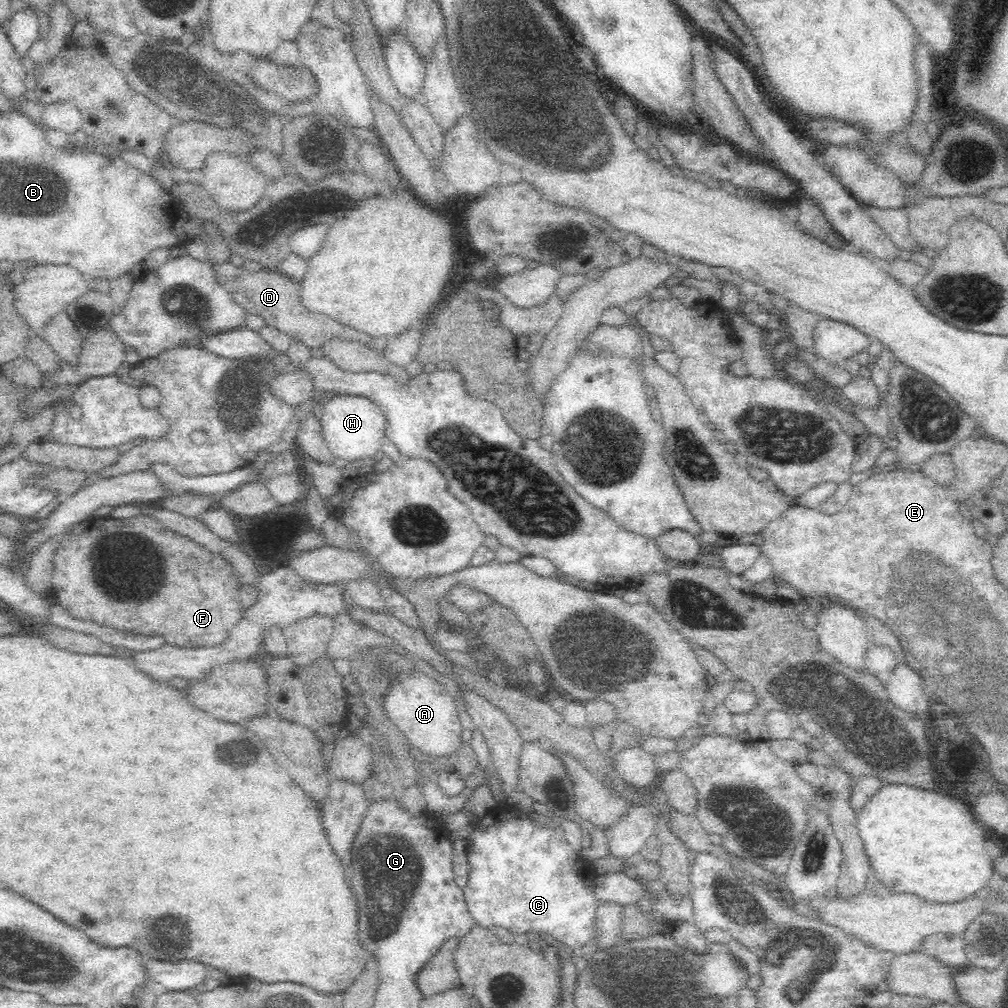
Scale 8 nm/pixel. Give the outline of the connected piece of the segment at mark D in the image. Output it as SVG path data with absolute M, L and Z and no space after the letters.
M214 265L213 267L216 271L217 281L240 306L244 307L244 310L257 315L261 323L271 324L282 332L288 332L290 336L306 338L302 342L306 342L308 348L314 348L314 346L318 348L322 344L339 340L338 336L342 334L340 330L344 330L344 328L340 328L340 324L336 324L332 318L326 316L326 332L322 332L322 326L320 326L322 318L316 318L300 302L300 288L302 286L292 282L292 279L282 275L276 268L252 272L236 265Z

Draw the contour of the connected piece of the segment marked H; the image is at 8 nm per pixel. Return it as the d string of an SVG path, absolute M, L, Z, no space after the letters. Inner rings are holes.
M331 394L322 401L322 416L320 416L321 432L324 442L330 454L338 462L341 459L346 461L368 462L372 454L380 450L386 430L385 416L382 416L380 408L364 400L362 396L350 394ZM368 456L368 458L366 458Z

